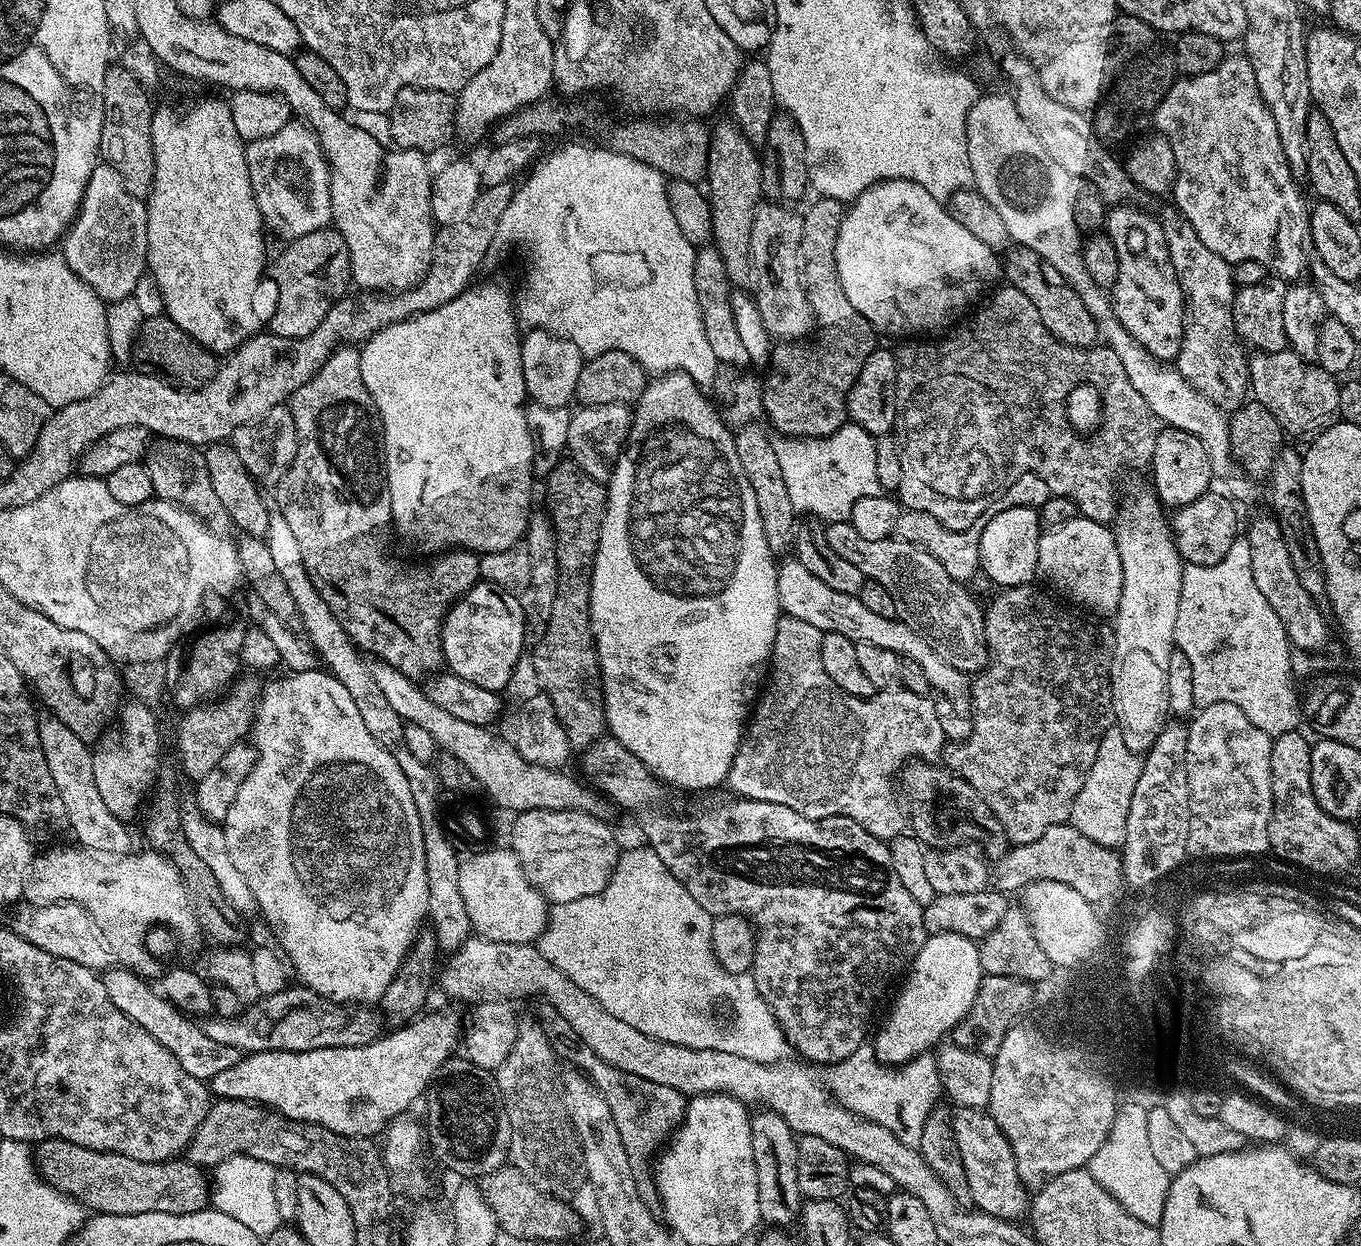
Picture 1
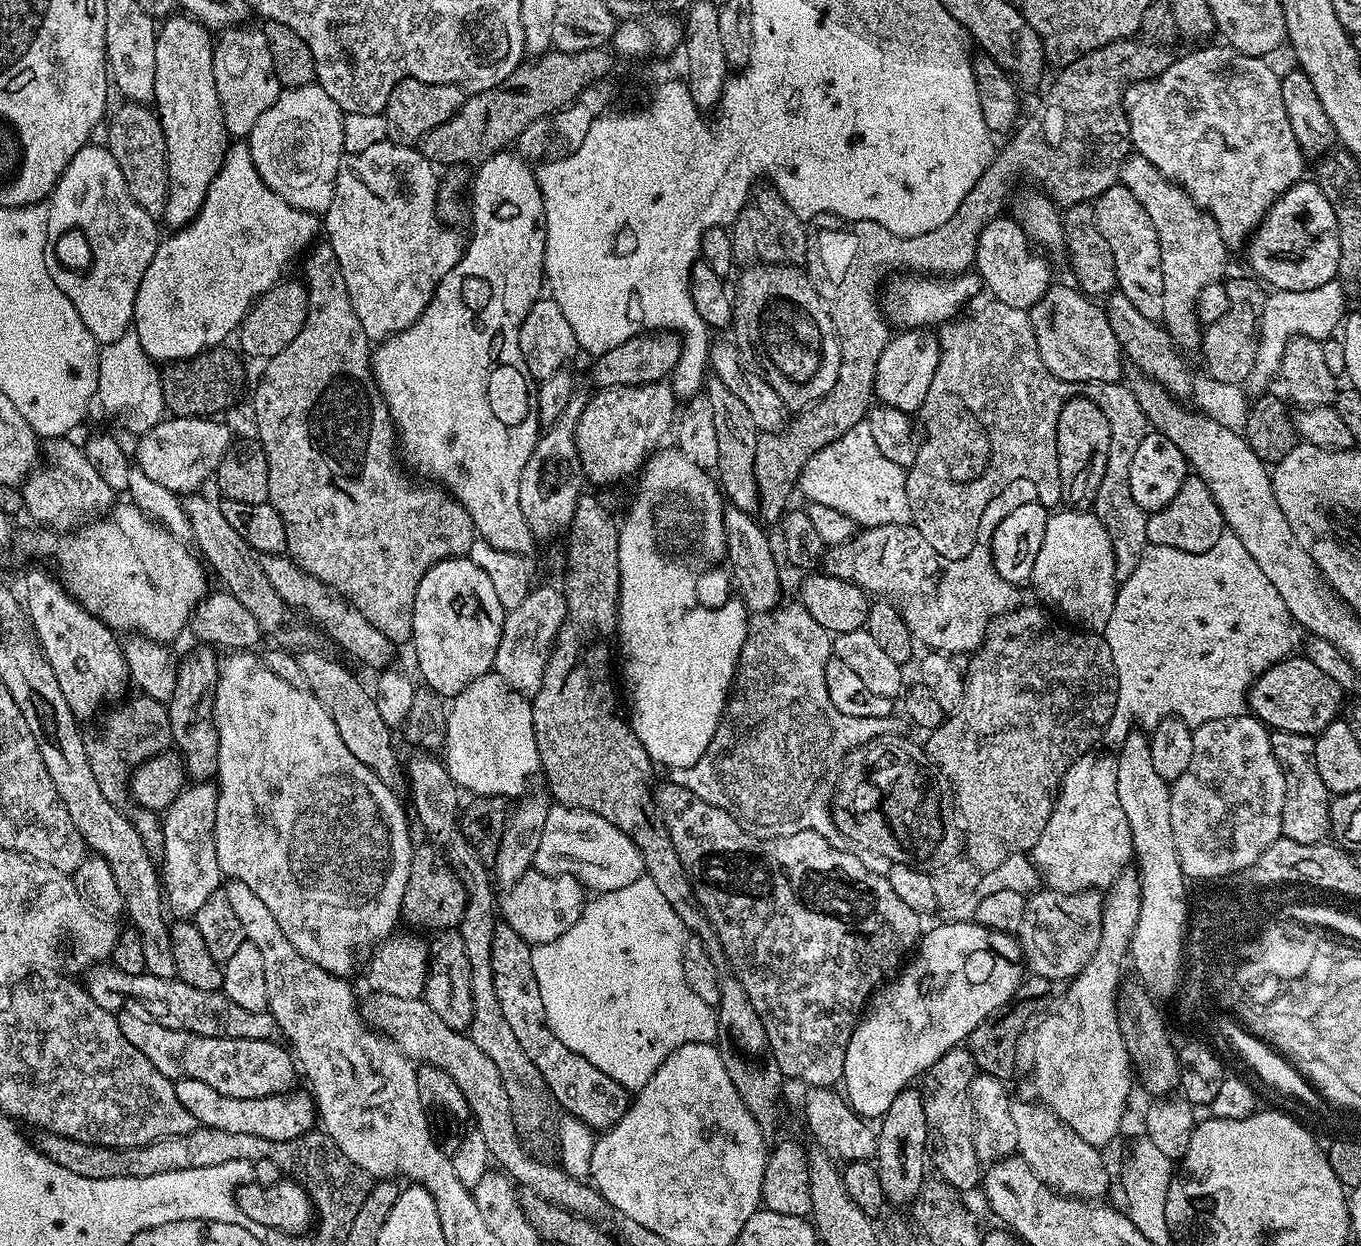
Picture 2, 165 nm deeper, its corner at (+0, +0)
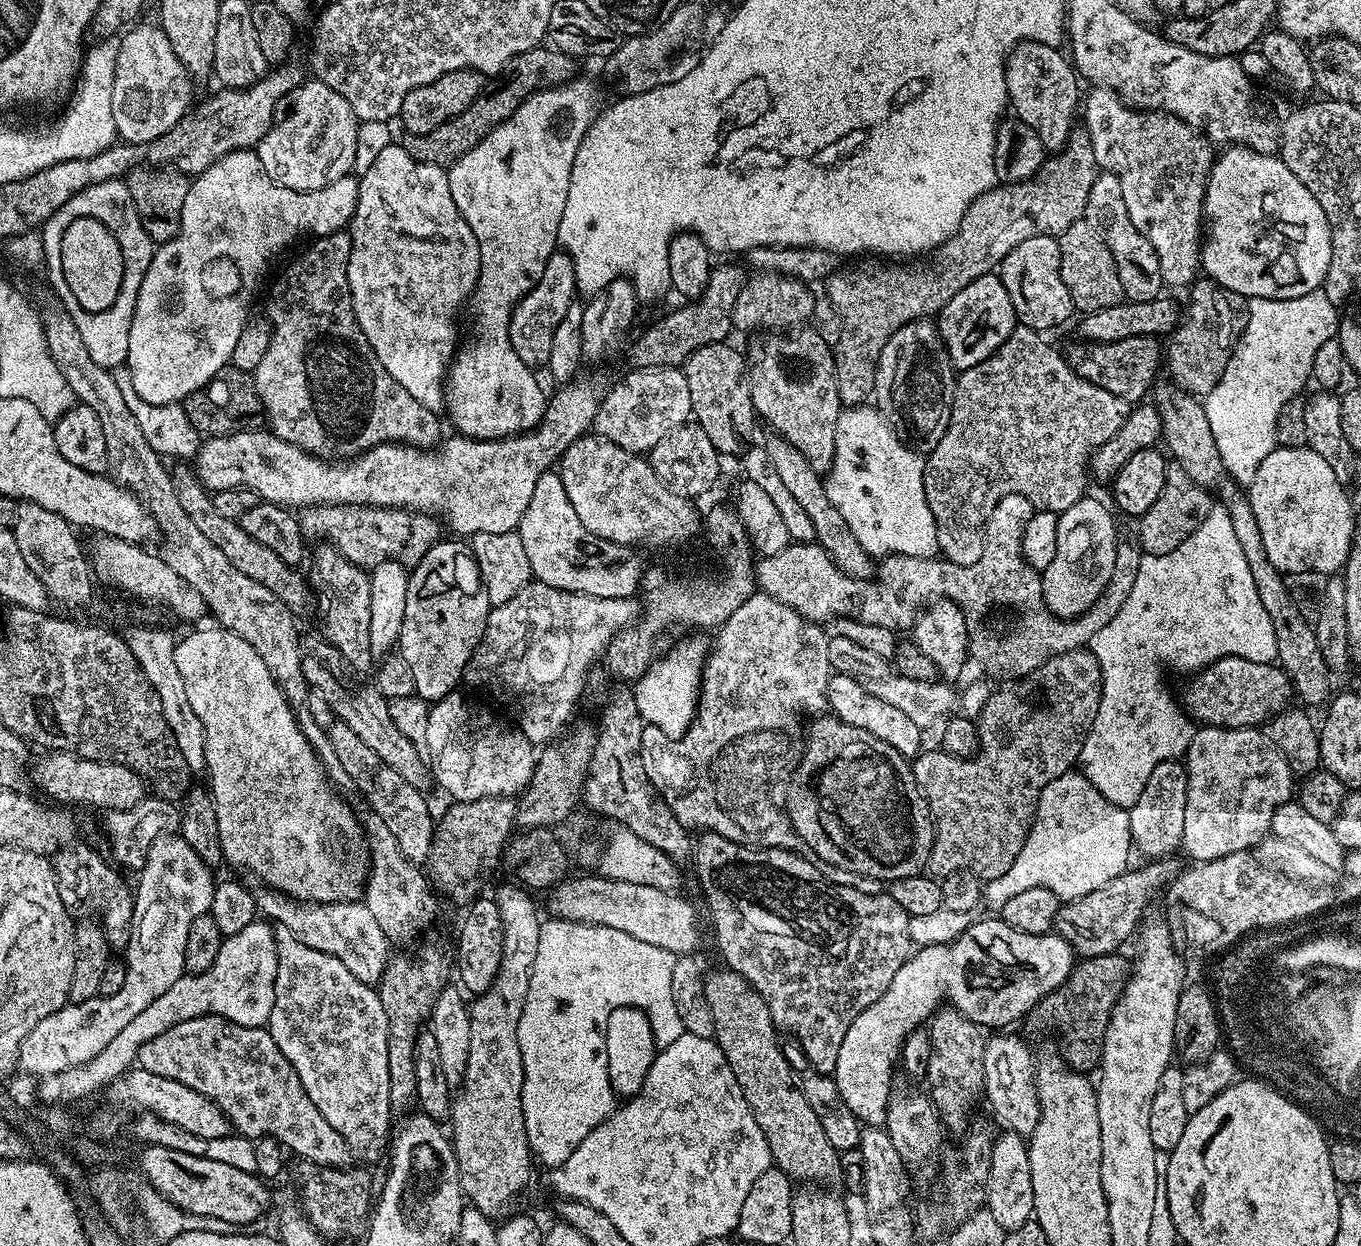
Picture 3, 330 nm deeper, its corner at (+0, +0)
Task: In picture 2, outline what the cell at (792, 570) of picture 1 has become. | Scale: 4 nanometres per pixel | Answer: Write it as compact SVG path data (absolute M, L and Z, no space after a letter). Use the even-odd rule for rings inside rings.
M731 506L724 509L724 543L726 545L726 564L730 569L738 599L744 603L749 613L771 612L781 603L780 568L772 557L772 544L763 532L755 515Z

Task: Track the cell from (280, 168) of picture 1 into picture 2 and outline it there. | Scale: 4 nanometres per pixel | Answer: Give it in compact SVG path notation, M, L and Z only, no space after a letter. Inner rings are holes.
M318 82L283 89L274 106L254 122L254 130L246 137L262 182L266 182L278 198L298 210L327 212L336 196L336 175L346 155L342 132L344 117L338 102L334 102Z

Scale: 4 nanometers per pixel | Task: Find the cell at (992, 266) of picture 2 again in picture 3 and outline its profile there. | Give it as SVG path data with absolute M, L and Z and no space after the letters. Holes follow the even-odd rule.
M1035 236L1026 238L1026 242L1018 242L1018 246L1004 256L998 275L1002 286L1006 286L1006 294L1010 294L1010 302L1014 302L1016 319L1023 327L1048 334L1051 328L1066 323L1074 316L1070 290L1066 290L1066 282L1062 282L1060 242L1057 237Z

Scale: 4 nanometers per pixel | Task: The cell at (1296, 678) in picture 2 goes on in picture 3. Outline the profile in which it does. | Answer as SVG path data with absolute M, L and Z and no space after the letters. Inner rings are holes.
M1227 656L1201 669L1191 677L1192 682L1185 688L1180 700L1189 717L1204 726L1220 728L1261 727L1272 715L1285 710L1293 699L1292 684L1283 668L1275 663L1250 662L1237 656Z

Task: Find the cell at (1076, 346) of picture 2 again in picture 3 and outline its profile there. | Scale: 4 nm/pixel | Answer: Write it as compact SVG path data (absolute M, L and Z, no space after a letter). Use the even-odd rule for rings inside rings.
M1135 336L1122 342L1109 344L1093 344L1091 342L1076 342L1069 352L1066 352L1068 364L1086 382L1094 382L1094 386L1102 386L1111 394L1120 395L1129 402L1140 402L1144 396L1153 391L1157 383L1156 371L1162 368L1162 344L1154 336Z

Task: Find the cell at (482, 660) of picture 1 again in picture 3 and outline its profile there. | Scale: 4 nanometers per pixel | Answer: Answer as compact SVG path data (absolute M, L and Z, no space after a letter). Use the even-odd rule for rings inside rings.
M444 538L439 544L433 544L411 569L406 590L406 618L402 618L398 645L398 653L410 666L415 695L435 702L457 691L464 679L464 667L486 630L489 611L488 595L471 547L456 538Z

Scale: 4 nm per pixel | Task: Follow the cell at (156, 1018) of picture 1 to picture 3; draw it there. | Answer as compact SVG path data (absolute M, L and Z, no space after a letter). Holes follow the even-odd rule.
M221 1016L190 1018L186 1022L178 1022L178 1026L170 1026L170 1030L164 1031L163 1034L158 1034L158 1038L150 1038L150 1042L146 1042L146 1046L142 1046L142 1050L138 1050L136 1064L142 1070L150 1070L150 1074L158 1074L158 1078L174 1078L174 1082L182 1082L182 1086L190 1086L190 1090L196 1090L198 1094L210 1098L210 1102L214 1102L224 1111L231 1127L235 1131L237 1128L242 1135L249 1136L249 1141L255 1142L262 1136L273 1136L275 1140L284 1145L291 1155L293 1152L294 1155L301 1156L302 1159L308 1160L304 1162L312 1166L346 1168L353 1163L354 1157L350 1146L346 1142L346 1138L342 1138L342 1134L338 1134L338 1130L334 1130L334 1126L330 1126L330 1122L326 1122L326 1118L322 1118L322 1110L318 1110L318 1106L314 1106L314 1102L310 1102L310 1094L306 1094L306 1090L302 1086L294 1066L290 1066L286 1054L282 1054L282 1050L278 1050L278 1042L274 1042L274 1038L268 1033L267 1027L251 1028L250 1026L238 1026L238 1022L230 1022Z

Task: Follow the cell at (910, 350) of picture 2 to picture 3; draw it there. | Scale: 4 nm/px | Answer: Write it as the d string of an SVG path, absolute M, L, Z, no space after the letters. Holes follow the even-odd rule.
M996 274L974 278L966 290L958 290L958 294L954 294L938 313L940 336L952 359L952 367L957 370L986 362L986 358L1000 349L1017 326L1014 302L1010 302L1010 294L1006 294L1006 286L1002 286Z

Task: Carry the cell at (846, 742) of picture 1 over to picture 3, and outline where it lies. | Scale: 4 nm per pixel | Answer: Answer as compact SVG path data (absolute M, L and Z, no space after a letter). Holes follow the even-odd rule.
M757 590L752 597L748 598L746 602L742 603L742 606L738 608L738 610L734 611L734 614L730 616L730 618L726 618L723 625L721 625L718 628L718 631L715 633L716 636L716 644L715 640L714 643L711 645L710 651L704 661L704 667L702 669L702 691L700 694L700 699L698 701L698 707L696 710L696 718L691 728L688 729L687 732L684 733L683 736L679 738L673 738L670 736L667 736L666 734L662 734L662 730L658 730L657 728L651 727L651 726L645 726L642 730L642 750L640 753L642 754L642 766L646 770L646 778L649 782L651 782L652 787L656 789L659 797L661 800L664 801L665 804L668 805L668 809L672 811L674 814L674 818L678 820L680 825L687 830L703 830L705 832L716 832L719 836L724 836L728 840L733 840L735 844L746 844L749 848L754 849L762 849L762 848L788 848L790 842L788 840L795 841L797 839L796 832L792 829L792 824L790 821L788 821L788 813L787 811L782 810L781 805L779 803L776 804L774 801L771 800L770 797L768 797L768 764L764 760L760 760L763 758L763 756L774 756L776 754L780 756L784 756L787 754L790 745L793 744L794 740L798 739L800 736L801 739L801 730L802 730L802 724L800 728L800 719L803 718L804 712L812 712L811 714L820 714L825 711L825 709L828 708L828 677L830 675L830 654L828 653L828 641L830 639L829 633L827 631L824 632L819 623L807 620L804 616L799 616L797 612L794 611L793 608L790 606L786 606L782 602L778 602L775 600L773 596L767 596L764 592Z

